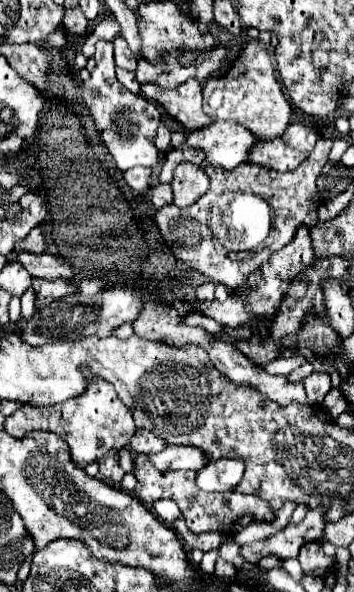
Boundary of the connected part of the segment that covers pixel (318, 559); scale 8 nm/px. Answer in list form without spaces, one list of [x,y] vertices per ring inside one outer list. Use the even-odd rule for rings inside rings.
[[[307,542],[307,544],[301,546],[301,552],[299,552],[299,564],[301,564],[301,568],[303,568],[305,572],[315,570],[317,566],[323,566],[323,568],[327,568],[331,574],[337,576],[335,558],[325,556],[319,542]]]

